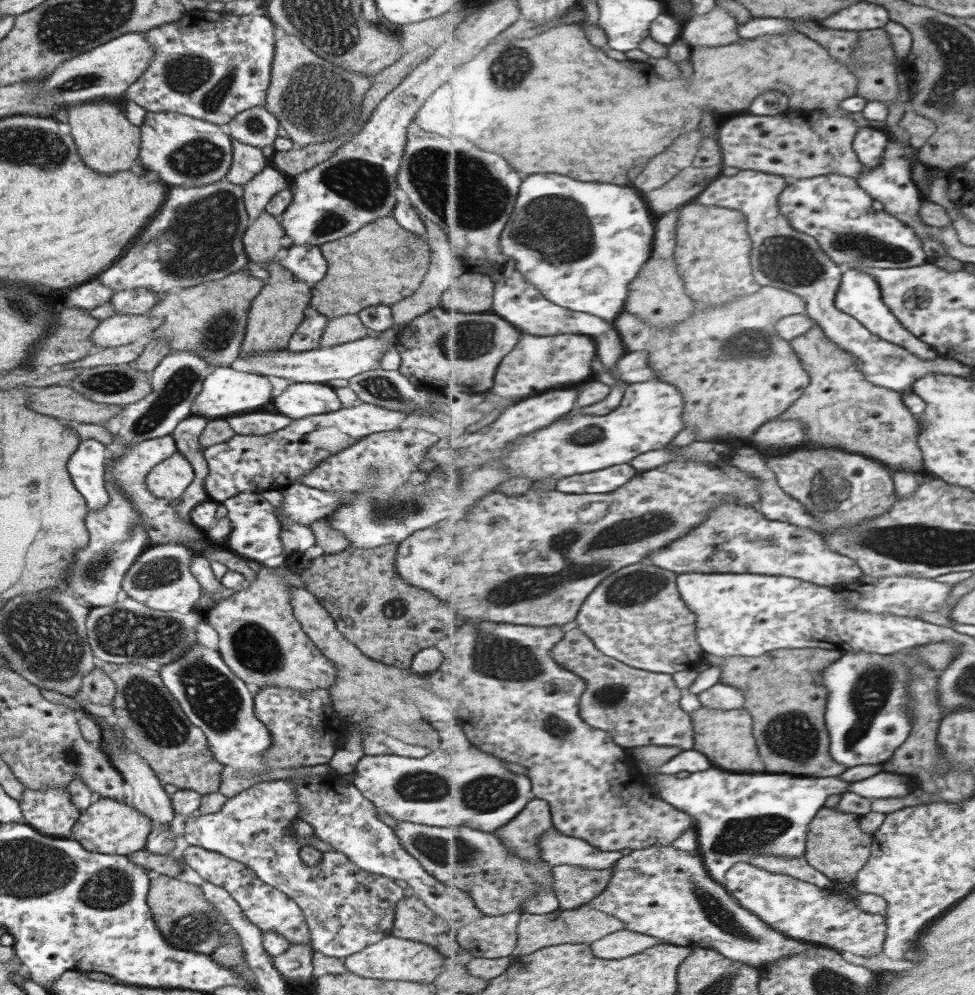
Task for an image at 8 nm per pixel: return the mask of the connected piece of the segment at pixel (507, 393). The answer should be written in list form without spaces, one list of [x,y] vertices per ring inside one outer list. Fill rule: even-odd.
[[[525,334],[523,342],[515,346],[515,350],[503,359],[503,366],[499,366],[495,377],[495,384],[491,392],[507,398],[515,398],[521,401],[527,396],[541,394],[551,388],[561,386],[578,385],[594,378],[591,362],[595,360],[597,346],[589,336],[577,336],[577,334],[559,334],[559,336],[533,336]]]

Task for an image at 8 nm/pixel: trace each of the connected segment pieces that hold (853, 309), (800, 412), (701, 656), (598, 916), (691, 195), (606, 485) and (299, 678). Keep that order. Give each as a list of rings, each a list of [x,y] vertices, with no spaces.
[[[846,269],[843,275],[842,286],[839,288],[835,300],[835,306],[842,312],[854,318],[858,318],[859,322],[862,322],[872,334],[892,344],[903,346],[903,348],[910,350],[919,358],[933,360],[939,355],[933,347],[911,334],[911,332],[899,322],[899,319],[891,313],[890,308],[887,307],[887,304],[884,302],[882,290],[879,286],[879,282],[875,280],[875,275],[865,274],[865,272],[861,272],[861,270]]]
[[[818,323],[805,334],[791,341],[795,353],[802,359],[803,366],[810,374],[811,382],[805,388],[803,396],[795,401],[791,408],[787,408],[779,418],[783,420],[797,420],[808,428],[804,446],[813,448],[838,448],[852,453],[867,455],[885,463],[891,471],[906,470],[922,474],[924,468],[924,454],[918,445],[920,423],[917,416],[911,414],[903,402],[903,396],[896,390],[875,386],[866,380],[862,370],[858,367],[857,359],[839,347],[834,340],[829,339]]]
[[[648,561],[627,565],[604,578],[598,588],[587,597],[586,604],[582,606],[576,618],[578,627],[594,639],[599,650],[629,666],[672,675],[675,672],[700,669],[707,654],[698,641],[697,615],[682,599],[678,589],[678,575]]]
[[[583,905],[573,910],[560,910],[551,914],[522,912],[518,924],[518,945],[513,955],[519,958],[521,955],[533,954],[550,946],[567,943],[589,943],[591,945],[608,934],[623,929],[626,928],[622,920],[602,910],[591,908],[589,905]]]
[[[723,164],[709,168],[689,167],[681,170],[665,186],[645,194],[651,210],[657,216],[694,202],[722,174]]]
[[[631,463],[559,479],[557,489],[569,494],[605,494],[627,484],[639,474]]]
[[[261,567],[256,573],[256,579],[227,598],[216,601],[205,612],[204,618],[217,633],[217,650],[222,661],[245,684],[253,684],[259,689],[264,686],[292,688],[298,691],[327,689],[335,684],[336,666],[323,656],[315,643],[301,630],[301,625],[292,613],[290,588],[284,580],[285,573],[283,567]]]

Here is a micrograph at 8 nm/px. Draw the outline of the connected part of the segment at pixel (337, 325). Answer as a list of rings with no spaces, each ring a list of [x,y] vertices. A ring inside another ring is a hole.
[[[344,315],[327,319],[319,340],[319,347],[331,347],[335,343],[352,342],[368,335],[368,328],[356,315]]]

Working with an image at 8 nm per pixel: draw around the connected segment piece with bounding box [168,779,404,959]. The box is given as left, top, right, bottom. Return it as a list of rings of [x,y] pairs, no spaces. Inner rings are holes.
[[[293,780],[253,784],[237,796],[226,799],[219,811],[186,818],[199,808],[201,798],[193,790],[179,789],[168,800],[185,842],[242,862],[264,884],[295,901],[304,914],[313,952],[343,959],[392,934],[394,908],[396,902],[404,898],[403,885],[357,868],[344,854],[331,850],[314,834],[307,841],[299,841],[291,833],[291,824],[297,820],[299,812]],[[303,845],[311,845],[322,852],[317,864],[307,866],[300,860],[299,849]]]

